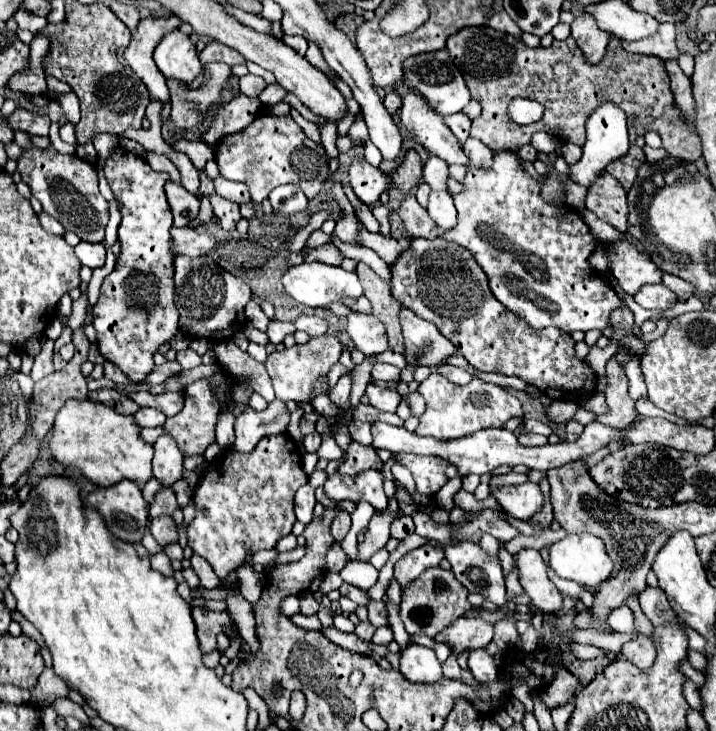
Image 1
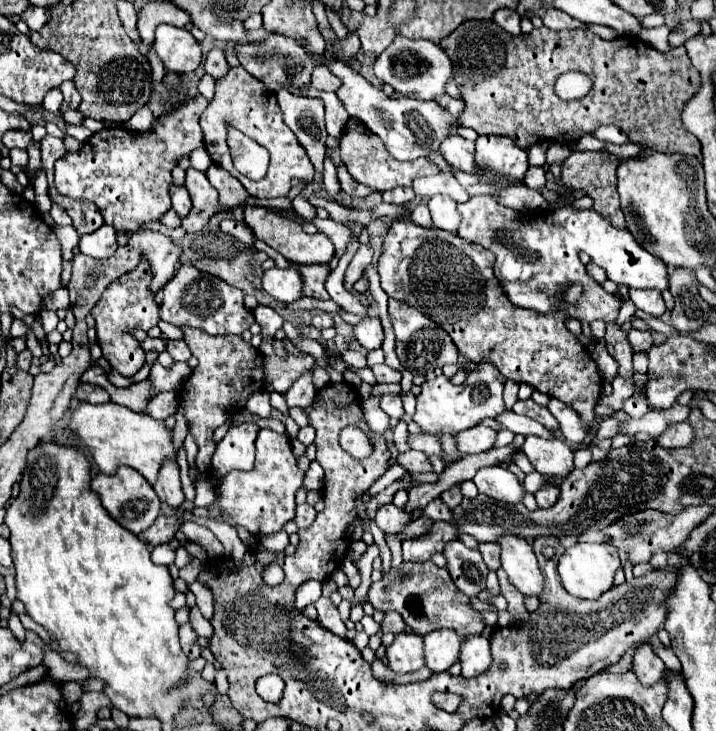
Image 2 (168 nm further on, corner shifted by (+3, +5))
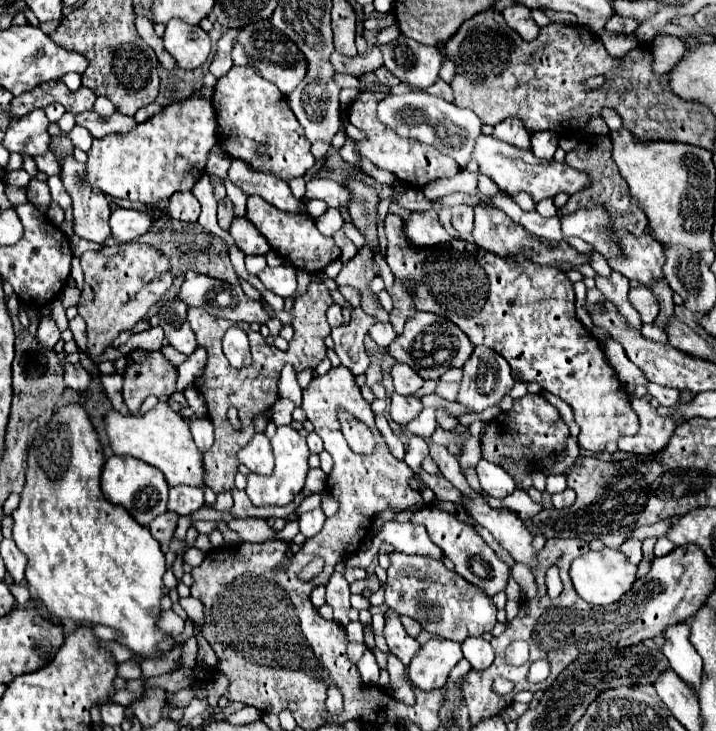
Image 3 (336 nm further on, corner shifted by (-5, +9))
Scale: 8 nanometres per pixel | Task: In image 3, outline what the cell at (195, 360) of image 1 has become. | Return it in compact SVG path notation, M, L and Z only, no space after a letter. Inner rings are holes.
M178 297L166 299L160 303L158 319L160 319L160 327L164 329L168 343L180 353L192 355L198 343L196 343L194 331L190 329L190 323L186 321L186 311L188 311L186 303L178 301Z

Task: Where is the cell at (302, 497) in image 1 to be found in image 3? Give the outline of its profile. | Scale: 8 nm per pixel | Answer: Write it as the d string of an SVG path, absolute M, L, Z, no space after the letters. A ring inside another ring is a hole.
M314 509L314 511L308 511L308 513L304 513L302 517L300 517L300 533L304 535L304 537L314 537L314 535L318 535L320 533L320 529L322 529L322 525L324 525L324 513L322 513L322 509Z

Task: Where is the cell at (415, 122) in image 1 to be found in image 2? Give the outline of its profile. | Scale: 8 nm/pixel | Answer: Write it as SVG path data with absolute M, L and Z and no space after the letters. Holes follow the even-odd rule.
M450 135L440 145L440 155L454 167L466 173L474 173L474 143L460 135Z

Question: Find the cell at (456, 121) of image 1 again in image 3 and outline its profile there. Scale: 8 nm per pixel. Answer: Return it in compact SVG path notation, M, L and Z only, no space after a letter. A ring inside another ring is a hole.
M438 79L434 85L430 85L430 89L426 89L426 93L432 93L434 97L442 97L444 101L452 101L454 99L452 87L442 79Z

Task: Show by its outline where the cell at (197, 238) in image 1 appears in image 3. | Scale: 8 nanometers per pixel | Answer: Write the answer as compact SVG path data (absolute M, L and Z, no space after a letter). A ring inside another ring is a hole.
M134 241L116 247L102 247L102 251L86 251L80 257L80 263L84 271L84 287L78 303L78 313L88 325L88 355L98 357L114 341L114 337L118 337L120 331L132 329L140 319L148 315L148 309L162 299L162 295L172 285L172 267L166 255L162 255L158 249Z

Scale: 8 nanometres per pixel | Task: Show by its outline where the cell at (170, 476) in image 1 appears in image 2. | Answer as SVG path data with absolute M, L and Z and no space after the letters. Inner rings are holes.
M168 457L158 473L156 483L152 485L160 501L166 501L170 507L178 507L184 501L184 493L180 489L180 467L176 457Z

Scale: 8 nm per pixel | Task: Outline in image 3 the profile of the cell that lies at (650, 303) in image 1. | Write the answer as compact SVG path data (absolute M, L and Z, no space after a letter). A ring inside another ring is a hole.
M640 287L640 289L630 289L628 295L630 295L630 303L640 313L640 319L644 323L654 323L654 319L658 317L658 307L660 307L654 293L648 287Z

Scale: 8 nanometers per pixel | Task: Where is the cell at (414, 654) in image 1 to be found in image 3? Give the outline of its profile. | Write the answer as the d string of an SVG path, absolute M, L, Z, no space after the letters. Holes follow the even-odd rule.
M388 611L388 613L384 615L384 619L386 619L384 637L386 637L386 643L388 643L390 651L392 651L404 665L408 665L410 659L412 659L412 657L418 653L418 649L420 649L418 641L412 639L412 637L404 631L398 613Z

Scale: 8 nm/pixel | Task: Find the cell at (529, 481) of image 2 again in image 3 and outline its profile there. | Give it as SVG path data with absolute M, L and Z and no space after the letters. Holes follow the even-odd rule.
M551 475L546 480L546 492L553 495L564 491L567 488L567 481L563 475Z

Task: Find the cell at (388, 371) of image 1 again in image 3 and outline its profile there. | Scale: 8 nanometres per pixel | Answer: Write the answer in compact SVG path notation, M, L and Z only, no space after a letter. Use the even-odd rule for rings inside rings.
M396 363L392 367L392 379L394 379L394 389L400 395L414 395L424 385L424 379L418 377L418 373L414 373L414 369L410 369L408 365L402 365L402 363Z

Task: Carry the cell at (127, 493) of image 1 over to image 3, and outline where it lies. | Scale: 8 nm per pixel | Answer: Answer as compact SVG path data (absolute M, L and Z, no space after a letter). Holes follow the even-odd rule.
M112 455L102 471L102 493L104 497L114 503L114 505L122 505L140 525L148 525L154 517L162 515L166 511L166 501L168 501L168 483L162 477L160 469L154 469L152 465L146 465L144 461L138 461L136 457L120 457L120 455ZM152 495L156 495L154 499L154 507L152 507Z

